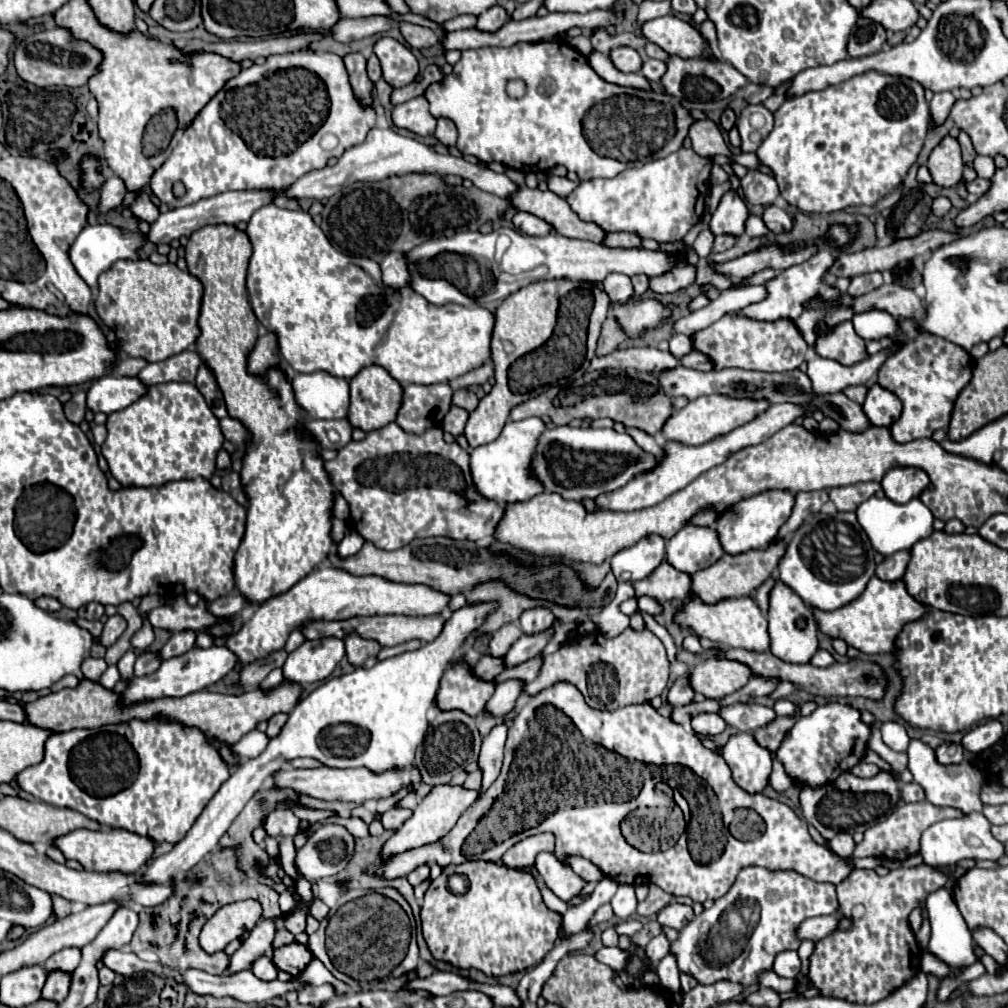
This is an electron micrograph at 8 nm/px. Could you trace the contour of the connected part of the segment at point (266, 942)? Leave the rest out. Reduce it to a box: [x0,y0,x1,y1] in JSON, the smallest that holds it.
[226,919,278,975]

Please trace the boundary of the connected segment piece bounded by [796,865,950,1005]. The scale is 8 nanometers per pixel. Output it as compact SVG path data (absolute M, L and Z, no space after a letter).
M928 865L910 867L910 869L898 867L898 869L890 871L884 877L876 875L870 869L854 869L842 883L836 885L838 903L840 903L840 911L848 919L852 919L852 907L856 907L856 905L864 907L864 915L860 919L852 919L854 925L852 925L850 931L840 931L838 929L832 935L818 941L818 945L816 945L812 957L810 957L810 973L808 973L808 977L800 979L796 991L806 989L806 983L812 981L822 991L822 995L840 997L840 999L846 999L850 1003L872 1005L872 1003L878 1003L884 997L888 997L898 987L902 987L906 981L910 981L920 971L920 953L922 953L920 947L918 947L916 935L910 929L908 915L912 913L912 909L920 907L930 893L942 889L944 883L948 881L948 877L950 875L946 875L942 871L936 871Z

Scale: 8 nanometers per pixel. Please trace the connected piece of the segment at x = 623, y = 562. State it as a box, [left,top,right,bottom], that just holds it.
[612,535,664,583]

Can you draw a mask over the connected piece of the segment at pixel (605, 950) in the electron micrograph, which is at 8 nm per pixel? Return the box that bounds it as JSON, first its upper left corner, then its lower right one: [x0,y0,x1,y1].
[596,947,630,969]

